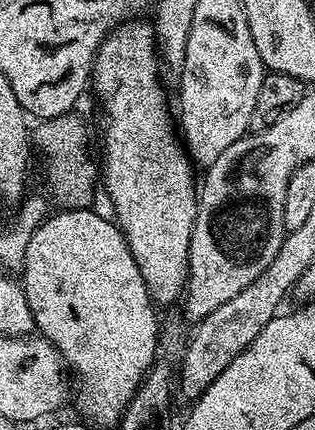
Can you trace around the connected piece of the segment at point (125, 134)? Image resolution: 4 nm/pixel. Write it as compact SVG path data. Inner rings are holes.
M137 17L113 28L101 43L93 62L91 91L101 98L101 107L105 110L105 152L99 160L99 175L102 180L105 178L105 191L113 202L112 214L129 243L139 273L143 273L150 299L157 305L176 304L184 295L185 282L189 279L189 246L197 216L199 183L193 180L195 167L189 153L175 134L175 119L169 116L165 87L157 80L163 67L159 62L154 24L143 20Z

